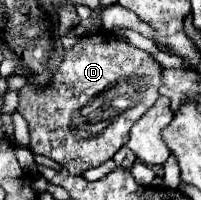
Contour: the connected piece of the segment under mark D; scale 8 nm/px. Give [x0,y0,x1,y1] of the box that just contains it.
[17,30,161,176]

